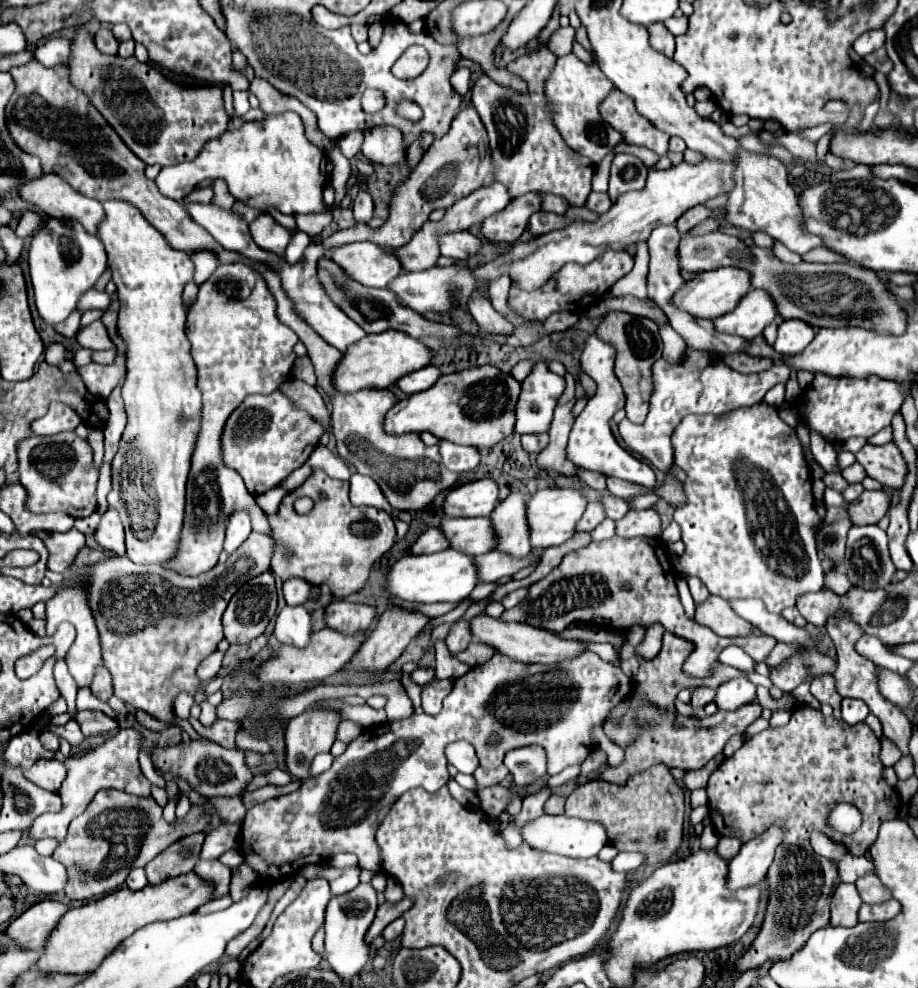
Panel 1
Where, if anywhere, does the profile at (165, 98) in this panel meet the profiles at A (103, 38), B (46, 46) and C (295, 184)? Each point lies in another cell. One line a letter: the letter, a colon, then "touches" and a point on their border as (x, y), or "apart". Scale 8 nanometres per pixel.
A: touches (99, 49)
B: touches (70, 52)
C: touches (198, 154)

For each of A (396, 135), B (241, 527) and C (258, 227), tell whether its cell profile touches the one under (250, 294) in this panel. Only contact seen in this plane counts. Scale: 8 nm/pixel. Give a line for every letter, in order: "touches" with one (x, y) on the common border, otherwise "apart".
A: apart
B: touches (227, 523)
C: apart

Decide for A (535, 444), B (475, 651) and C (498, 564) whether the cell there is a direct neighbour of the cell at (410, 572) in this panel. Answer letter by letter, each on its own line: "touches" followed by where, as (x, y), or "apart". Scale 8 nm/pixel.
A: apart
B: apart
C: touches (475, 570)

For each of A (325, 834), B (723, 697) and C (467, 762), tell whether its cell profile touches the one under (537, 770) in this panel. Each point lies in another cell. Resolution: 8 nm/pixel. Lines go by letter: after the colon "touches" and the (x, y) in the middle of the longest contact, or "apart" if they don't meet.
A: touches (531, 745)
B: apart
C: apart

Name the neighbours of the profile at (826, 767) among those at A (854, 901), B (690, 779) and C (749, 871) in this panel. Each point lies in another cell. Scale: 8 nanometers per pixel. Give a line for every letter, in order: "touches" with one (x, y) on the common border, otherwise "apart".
A: touches (830, 902)
B: touches (710, 776)
C: touches (776, 848)

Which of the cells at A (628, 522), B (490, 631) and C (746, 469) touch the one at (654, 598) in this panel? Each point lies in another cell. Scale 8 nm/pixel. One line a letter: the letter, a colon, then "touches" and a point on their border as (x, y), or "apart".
A: touches (637, 537)
B: touches (529, 624)
C: touches (674, 566)

